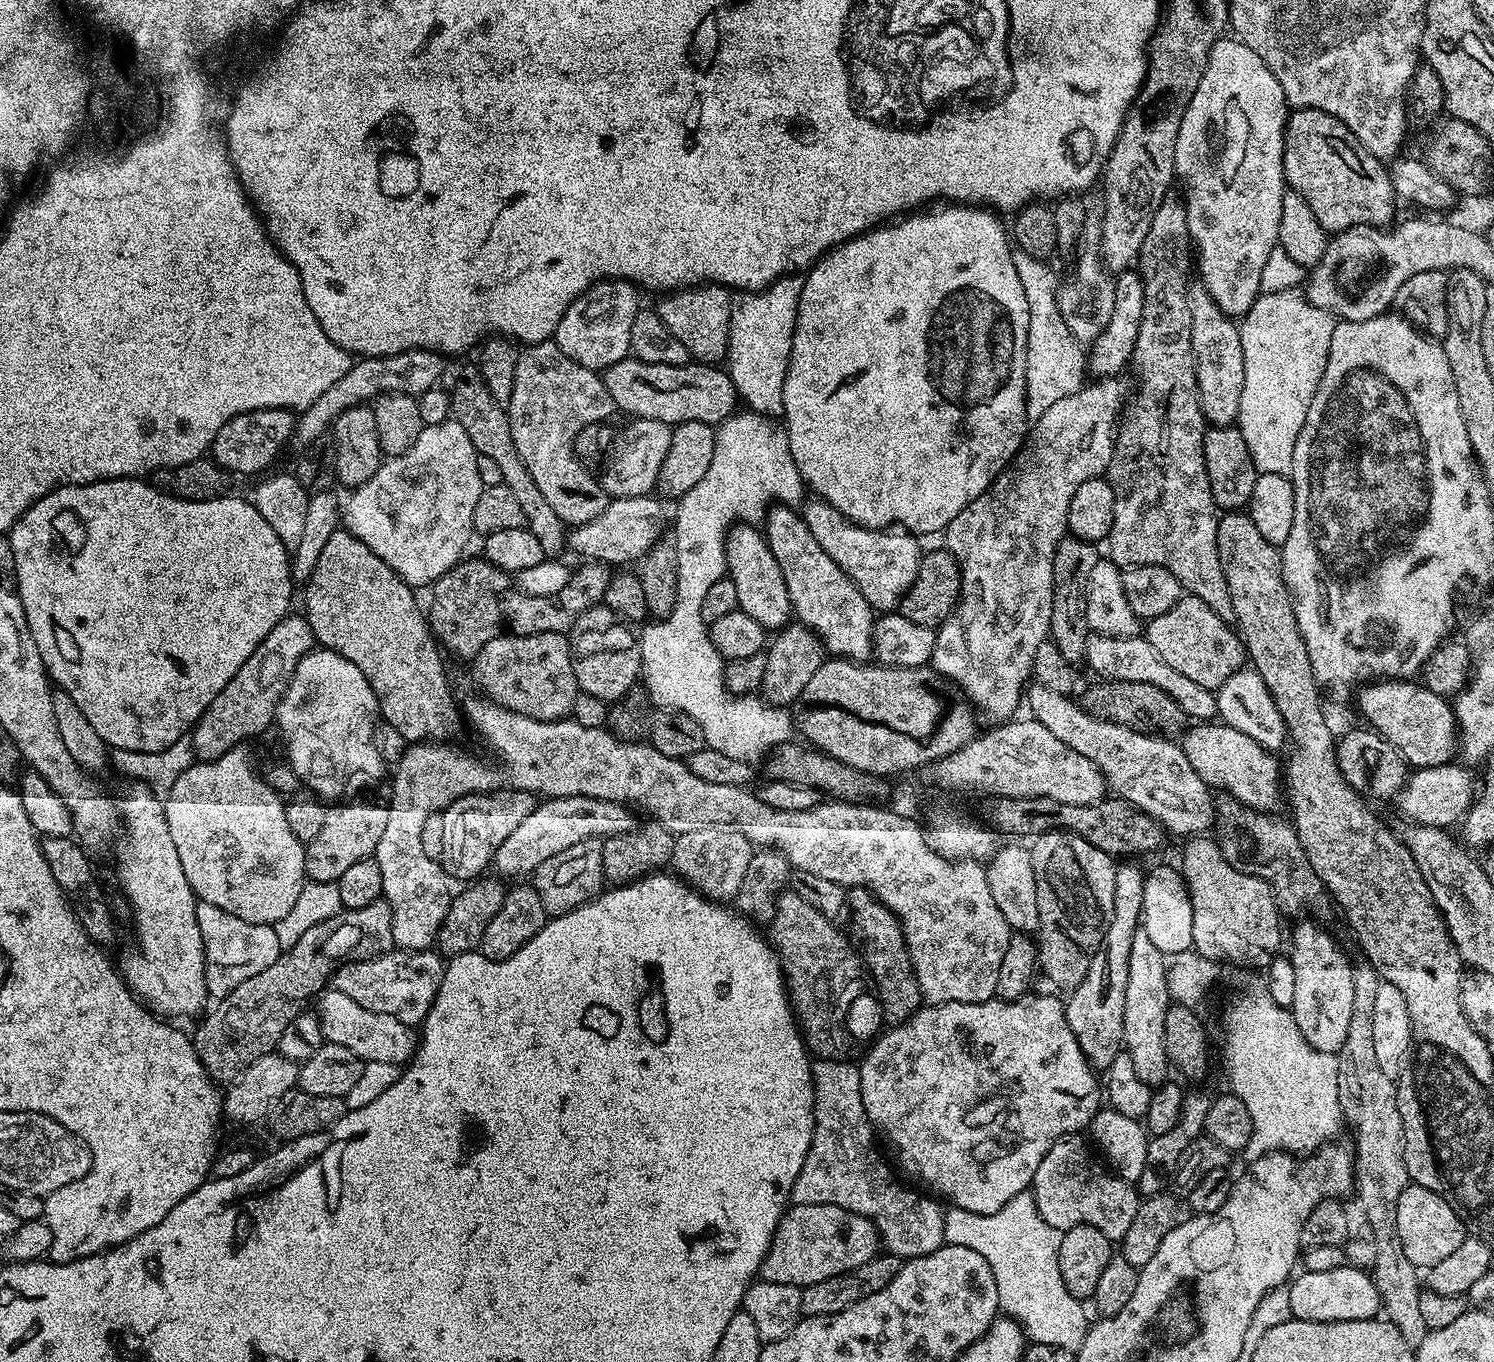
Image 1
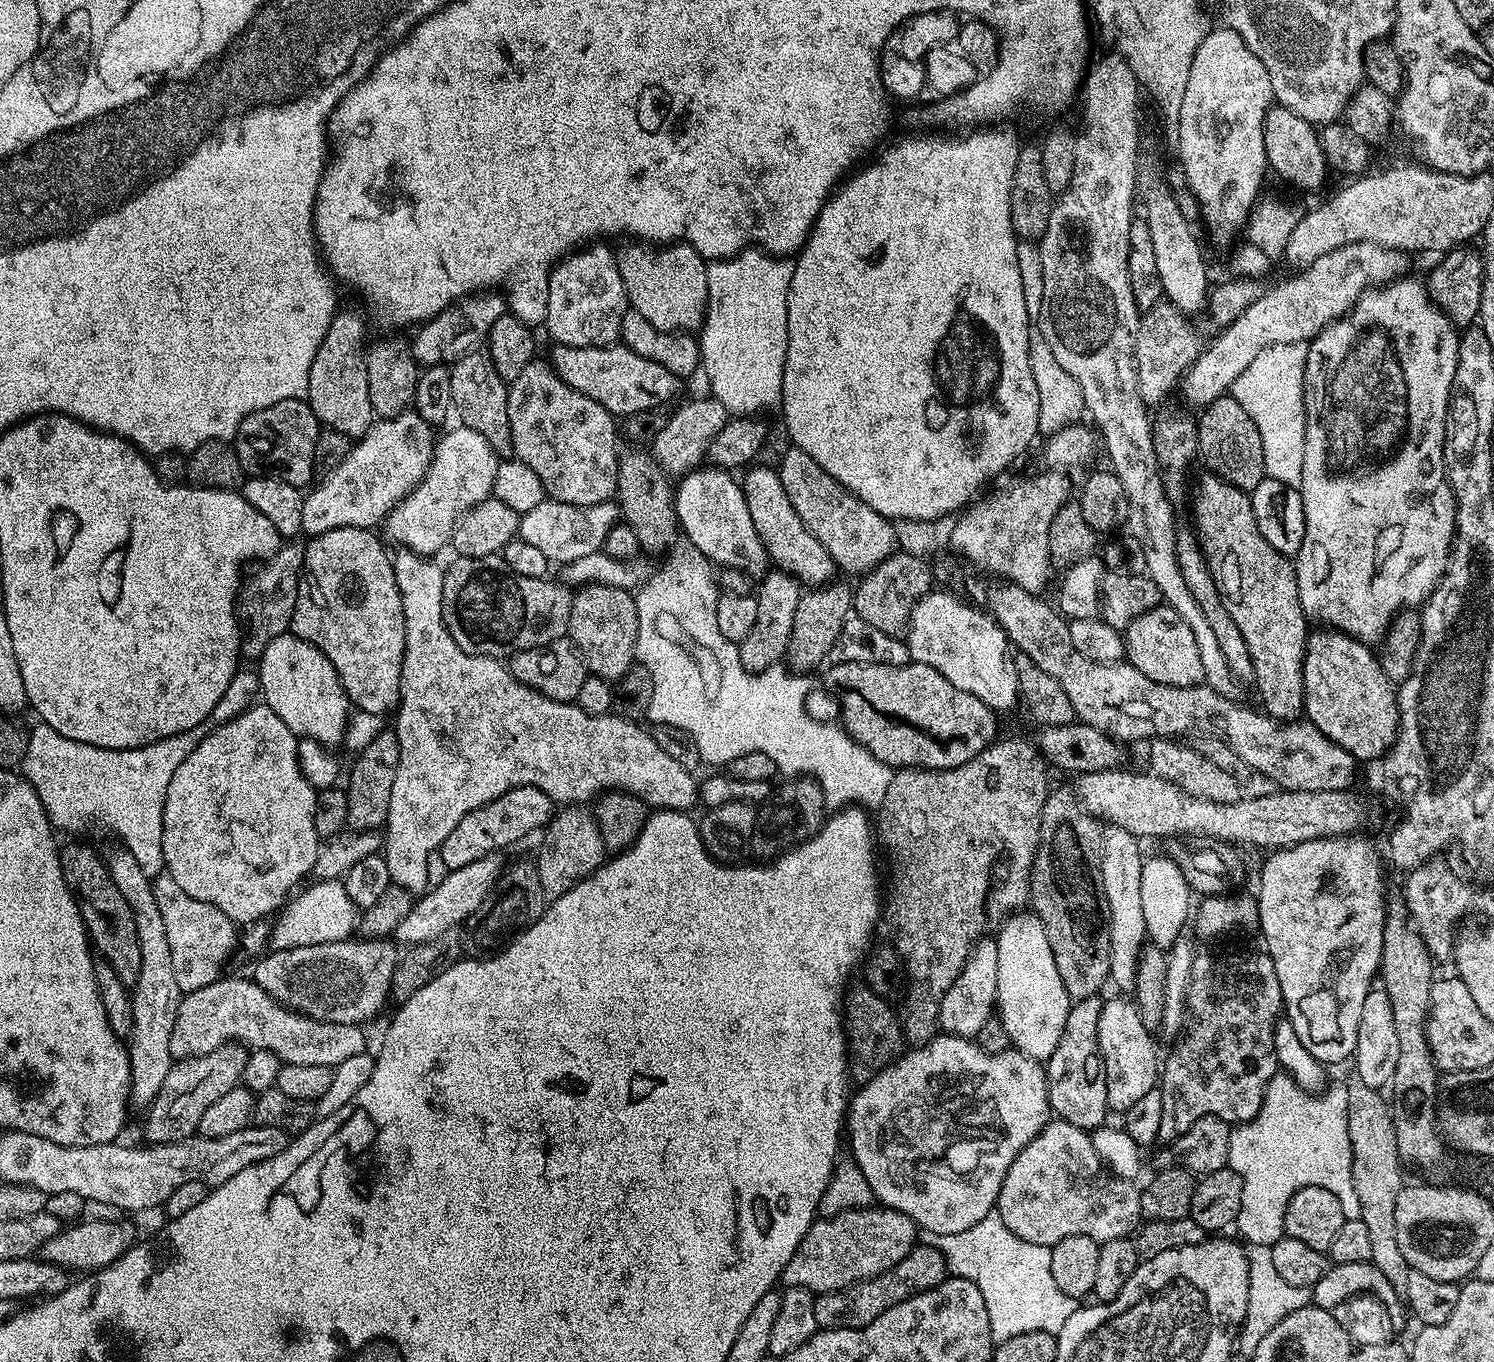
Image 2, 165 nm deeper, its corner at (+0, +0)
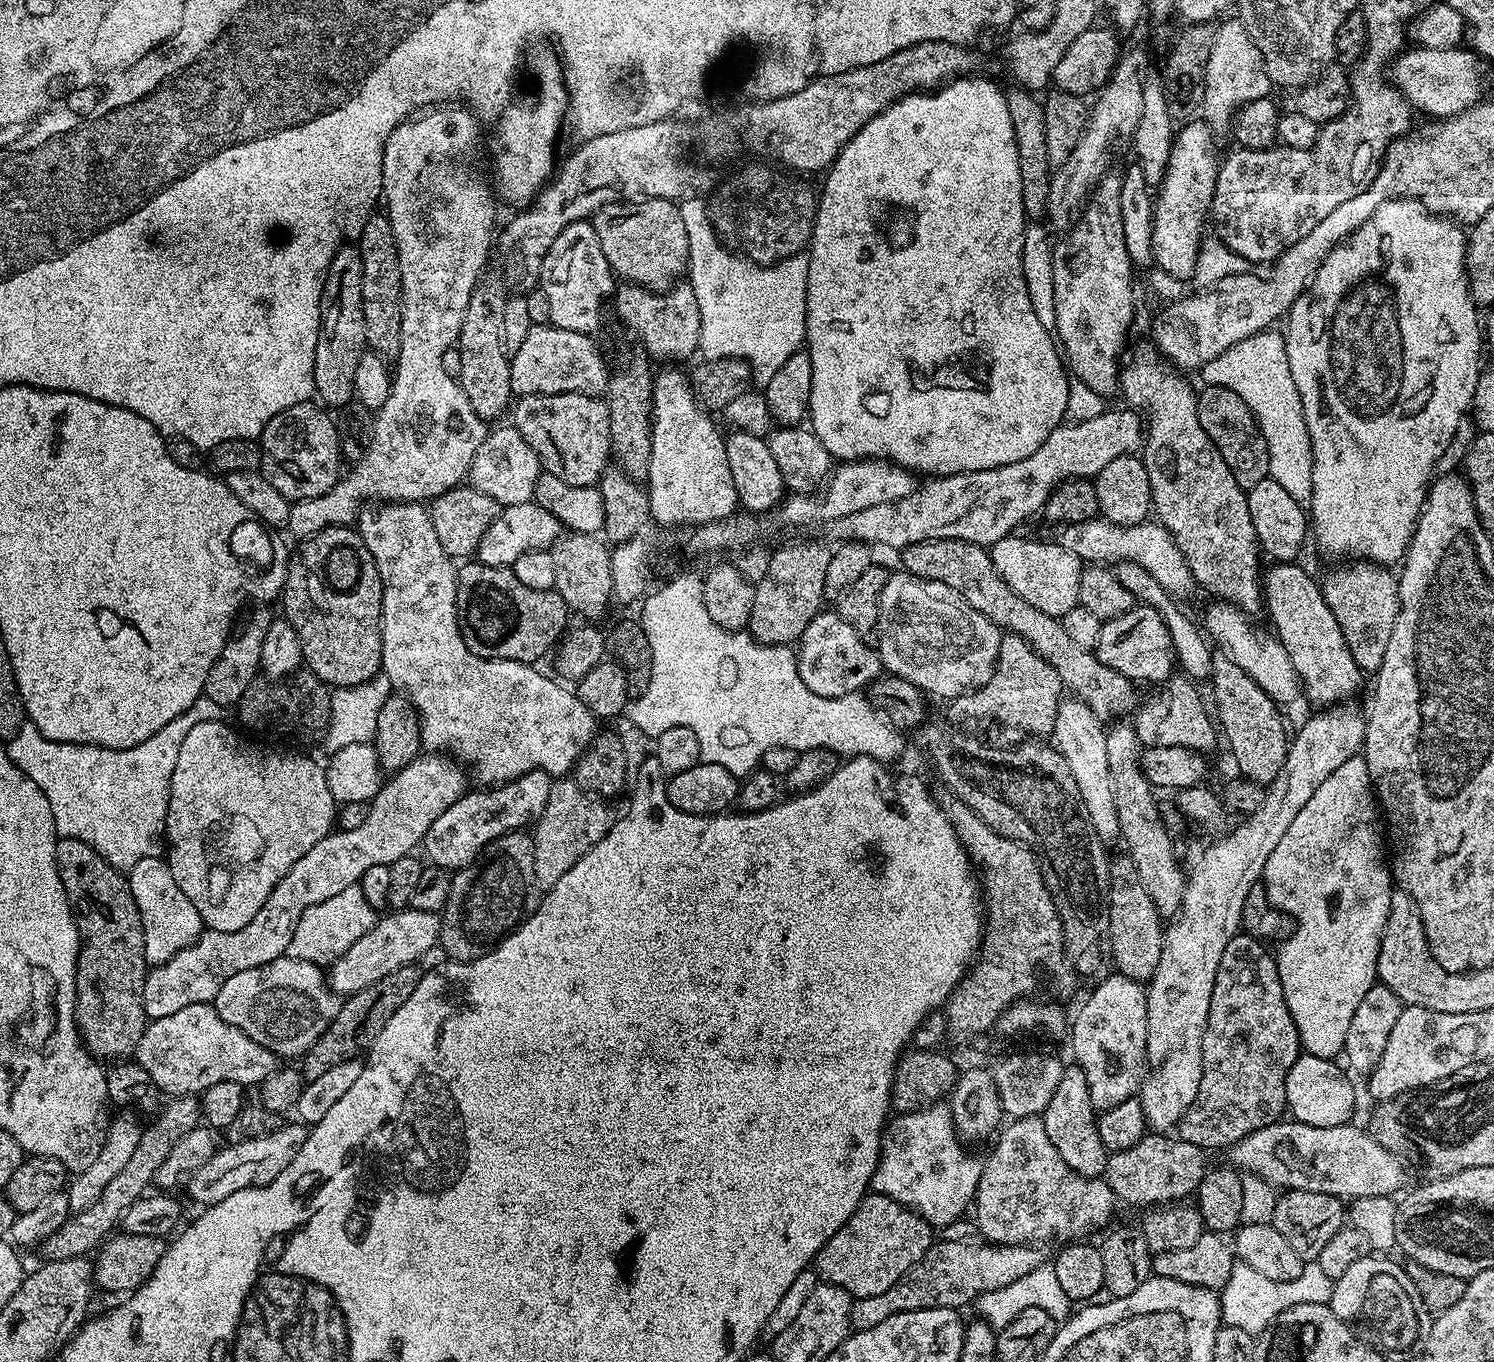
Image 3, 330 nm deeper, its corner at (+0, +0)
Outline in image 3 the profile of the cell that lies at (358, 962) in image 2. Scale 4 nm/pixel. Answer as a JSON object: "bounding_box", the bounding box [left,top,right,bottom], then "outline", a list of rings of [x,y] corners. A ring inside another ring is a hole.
{"bounding_box":[214,954,341,1058],"outline":[[[285,954],[274,962],[266,962],[266,966],[254,966],[254,970],[234,974],[234,978],[228,979],[222,990],[218,990],[214,1007],[227,1024],[240,1028],[277,1057],[300,1058],[334,1021],[341,1003],[341,997],[332,991],[321,965]]]}

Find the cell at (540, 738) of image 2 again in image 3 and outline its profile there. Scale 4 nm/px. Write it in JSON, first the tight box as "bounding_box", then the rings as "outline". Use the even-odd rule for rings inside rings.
{"bounding_box":[358,502,598,786],"outline":[[[384,502],[379,506],[368,506],[361,511],[358,517],[358,531],[366,550],[374,558],[378,566],[378,574],[382,578],[384,593],[382,594],[382,614],[380,615],[380,633],[382,634],[382,662],[380,667],[383,675],[390,678],[393,689],[399,690],[407,696],[408,701],[420,714],[420,743],[429,753],[451,754],[457,761],[463,762],[470,769],[471,775],[481,781],[484,786],[495,786],[505,784],[507,780],[521,776],[526,772],[532,772],[540,768],[546,775],[553,778],[564,778],[575,769],[580,760],[580,755],[591,746],[592,741],[598,735],[598,717],[594,715],[584,703],[576,697],[571,687],[565,686],[559,679],[551,675],[543,676],[539,667],[513,660],[495,660],[494,658],[482,658],[474,654],[462,642],[462,634],[456,617],[456,569],[453,557],[442,550],[442,542],[438,542],[438,534],[434,534],[434,526],[429,509],[420,502]]]}

